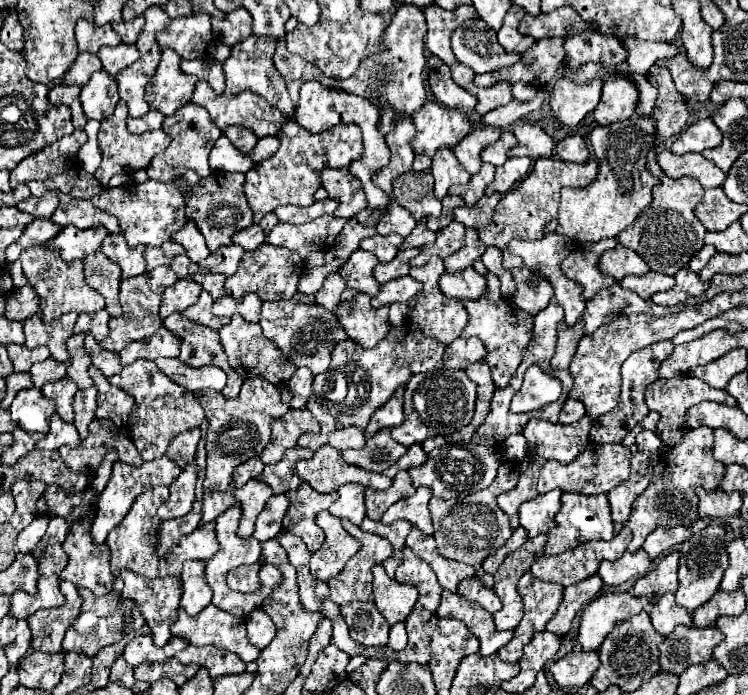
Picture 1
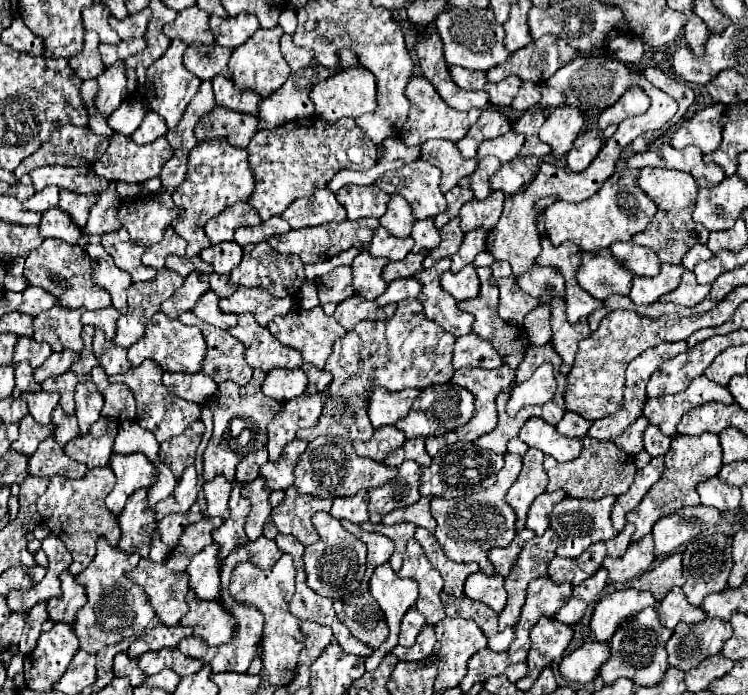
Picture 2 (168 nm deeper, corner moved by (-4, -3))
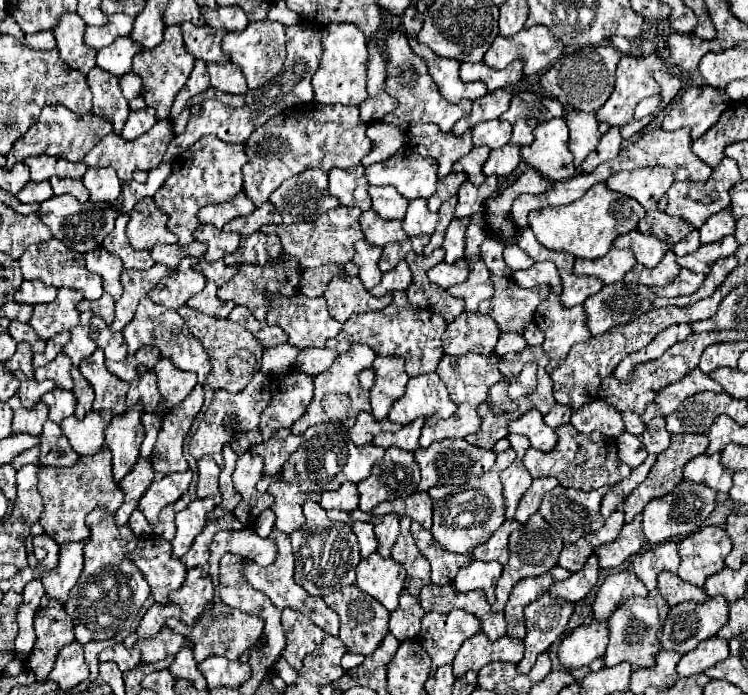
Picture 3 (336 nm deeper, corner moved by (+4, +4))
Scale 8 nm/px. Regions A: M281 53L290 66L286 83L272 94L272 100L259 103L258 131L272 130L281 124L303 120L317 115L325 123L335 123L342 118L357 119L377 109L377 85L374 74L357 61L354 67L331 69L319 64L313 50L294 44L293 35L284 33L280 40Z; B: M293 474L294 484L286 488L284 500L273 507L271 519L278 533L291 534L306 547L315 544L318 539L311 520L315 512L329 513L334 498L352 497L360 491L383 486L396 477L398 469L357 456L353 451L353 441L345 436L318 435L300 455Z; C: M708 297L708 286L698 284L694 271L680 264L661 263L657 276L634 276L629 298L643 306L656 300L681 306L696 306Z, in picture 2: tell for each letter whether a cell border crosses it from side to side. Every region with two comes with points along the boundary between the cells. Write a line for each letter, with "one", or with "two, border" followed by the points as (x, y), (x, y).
A: two, border (334, 70), (309, 92), (308, 95), (314, 105), (315, 114)
B: two, border (293, 484), (301, 492), (315, 497), (330, 497), (332, 499)
C: two, border (685, 269), (681, 273), (677, 286), (672, 291), (664, 293), (658, 299)

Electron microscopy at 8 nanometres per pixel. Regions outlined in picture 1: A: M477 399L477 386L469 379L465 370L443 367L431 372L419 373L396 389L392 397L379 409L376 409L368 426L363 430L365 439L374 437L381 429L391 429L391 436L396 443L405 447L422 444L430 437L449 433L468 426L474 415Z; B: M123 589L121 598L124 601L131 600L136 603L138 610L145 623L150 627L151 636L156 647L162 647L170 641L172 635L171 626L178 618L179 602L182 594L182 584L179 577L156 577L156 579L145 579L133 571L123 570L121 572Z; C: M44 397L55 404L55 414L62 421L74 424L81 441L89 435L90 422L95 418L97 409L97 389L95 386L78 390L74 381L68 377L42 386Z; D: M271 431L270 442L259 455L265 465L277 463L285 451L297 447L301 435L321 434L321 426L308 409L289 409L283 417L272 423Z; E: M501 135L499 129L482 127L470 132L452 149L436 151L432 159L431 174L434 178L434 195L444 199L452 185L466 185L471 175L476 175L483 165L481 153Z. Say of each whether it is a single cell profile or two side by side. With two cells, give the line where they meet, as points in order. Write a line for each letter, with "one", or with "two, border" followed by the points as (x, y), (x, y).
A: two, border (405, 386), (402, 395), (402, 421), (391, 429)
B: one
C: two, border (78, 390), (73, 396), (72, 402), (73, 423)
D: one
E: two, border (452, 149), (451, 151), (461, 166), (470, 175)

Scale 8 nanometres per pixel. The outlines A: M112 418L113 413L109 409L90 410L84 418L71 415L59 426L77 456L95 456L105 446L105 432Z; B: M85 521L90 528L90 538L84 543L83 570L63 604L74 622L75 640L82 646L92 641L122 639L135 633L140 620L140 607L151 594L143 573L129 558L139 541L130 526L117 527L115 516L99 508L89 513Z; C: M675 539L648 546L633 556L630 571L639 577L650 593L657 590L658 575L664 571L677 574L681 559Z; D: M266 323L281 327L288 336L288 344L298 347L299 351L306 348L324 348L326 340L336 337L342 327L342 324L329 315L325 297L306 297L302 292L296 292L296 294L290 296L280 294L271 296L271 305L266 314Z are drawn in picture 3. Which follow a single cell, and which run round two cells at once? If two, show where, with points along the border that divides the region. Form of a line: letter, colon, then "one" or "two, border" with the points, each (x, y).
A: one
B: one
C: one
D: one

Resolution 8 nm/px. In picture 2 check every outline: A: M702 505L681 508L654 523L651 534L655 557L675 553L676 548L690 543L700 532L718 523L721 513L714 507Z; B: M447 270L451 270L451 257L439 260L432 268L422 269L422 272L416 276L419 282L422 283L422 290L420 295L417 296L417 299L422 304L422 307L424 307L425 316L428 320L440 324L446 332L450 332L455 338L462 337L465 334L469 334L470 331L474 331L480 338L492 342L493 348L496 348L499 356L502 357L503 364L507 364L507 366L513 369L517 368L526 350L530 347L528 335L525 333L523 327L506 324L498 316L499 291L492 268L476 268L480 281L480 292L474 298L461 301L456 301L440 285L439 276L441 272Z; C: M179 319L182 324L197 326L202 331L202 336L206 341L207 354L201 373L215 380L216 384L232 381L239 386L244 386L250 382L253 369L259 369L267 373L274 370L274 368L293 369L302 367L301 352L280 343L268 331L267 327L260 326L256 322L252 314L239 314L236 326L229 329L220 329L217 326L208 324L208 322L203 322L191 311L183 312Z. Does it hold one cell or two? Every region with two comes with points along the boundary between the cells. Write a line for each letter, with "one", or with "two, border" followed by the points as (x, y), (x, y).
A: one
B: two, border (457, 301), (456, 304), (461, 309), (473, 316), (472, 330)
C: two, border (228, 329), (243, 345), (244, 359), (252, 369)

